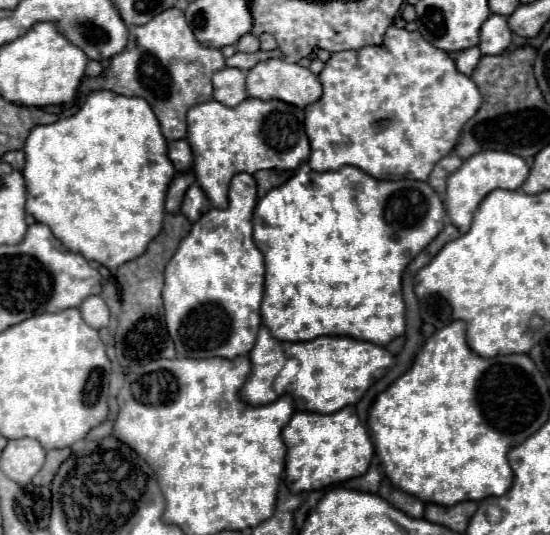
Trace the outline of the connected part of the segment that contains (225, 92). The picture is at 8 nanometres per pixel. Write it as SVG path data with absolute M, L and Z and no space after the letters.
M224 67L214 73L212 83L214 83L214 99L228 105L228 107L242 103L248 97L246 85L244 85L246 71L242 71L242 69Z

